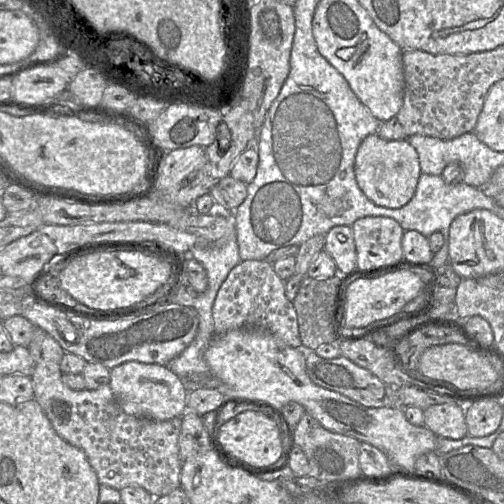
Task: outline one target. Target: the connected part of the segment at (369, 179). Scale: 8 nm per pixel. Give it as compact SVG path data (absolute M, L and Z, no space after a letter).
M377 133L367 136L360 144L354 162L357 185L377 206L399 209L413 197L421 175L416 150L407 140L385 140Z

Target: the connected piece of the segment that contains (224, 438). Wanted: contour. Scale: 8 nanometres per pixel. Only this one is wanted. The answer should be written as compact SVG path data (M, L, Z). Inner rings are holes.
M245 411L231 418L218 429L216 441L219 446L254 466L268 466L278 461L282 446L278 427L263 412Z

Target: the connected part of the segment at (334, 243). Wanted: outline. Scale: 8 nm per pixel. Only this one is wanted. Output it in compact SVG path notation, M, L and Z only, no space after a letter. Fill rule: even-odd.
M340 225L331 228L325 235L324 250L333 259L338 273L345 273L356 267L356 250L351 226Z

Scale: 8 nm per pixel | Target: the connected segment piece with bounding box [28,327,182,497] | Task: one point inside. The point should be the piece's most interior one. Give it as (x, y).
(124, 450)

